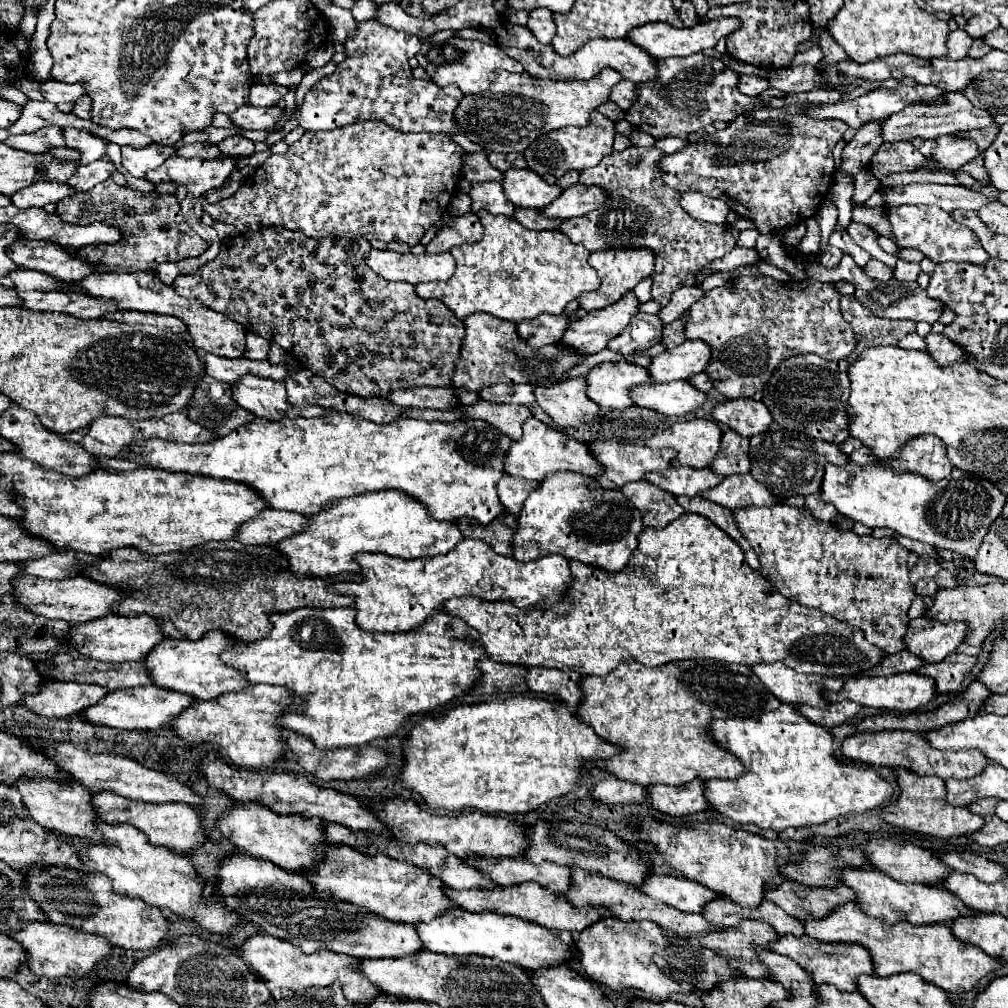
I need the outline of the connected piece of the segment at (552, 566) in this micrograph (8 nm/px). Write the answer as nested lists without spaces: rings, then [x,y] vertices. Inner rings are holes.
[[[463,540],[457,548],[453,548],[445,556],[433,556],[433,558],[413,558],[403,560],[399,556],[389,554],[365,554],[357,556],[357,562],[361,564],[361,576],[363,582],[337,582],[333,586],[339,594],[353,594],[355,596],[355,608],[357,608],[357,624],[365,628],[367,632],[409,632],[419,628],[431,614],[443,610],[443,602],[453,596],[477,596],[489,602],[497,600],[511,600],[519,608],[535,608],[539,602],[545,602],[545,608],[565,602],[569,598],[569,588],[573,582],[571,566],[565,556],[549,554],[541,560],[533,562],[519,562],[515,558],[507,558],[497,554],[489,544],[483,540]]]

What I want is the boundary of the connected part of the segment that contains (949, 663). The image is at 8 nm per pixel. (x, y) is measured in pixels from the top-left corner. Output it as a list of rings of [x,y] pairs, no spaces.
[[[953,654],[939,664],[925,664],[917,672],[931,676],[937,684],[939,694],[951,694],[951,692],[961,690],[963,680],[969,676],[969,672],[973,670],[975,664],[977,664],[975,656]]]

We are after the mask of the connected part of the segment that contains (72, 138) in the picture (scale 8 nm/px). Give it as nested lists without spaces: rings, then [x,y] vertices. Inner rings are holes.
[[[63,128],[63,132],[65,132],[67,146],[81,152],[81,164],[91,164],[93,160],[99,160],[101,156],[105,156],[105,148],[109,144],[107,140],[95,138],[93,134],[81,132],[75,128]]]

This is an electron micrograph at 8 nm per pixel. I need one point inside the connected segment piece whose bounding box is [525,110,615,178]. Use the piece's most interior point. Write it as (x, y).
(576, 148)

